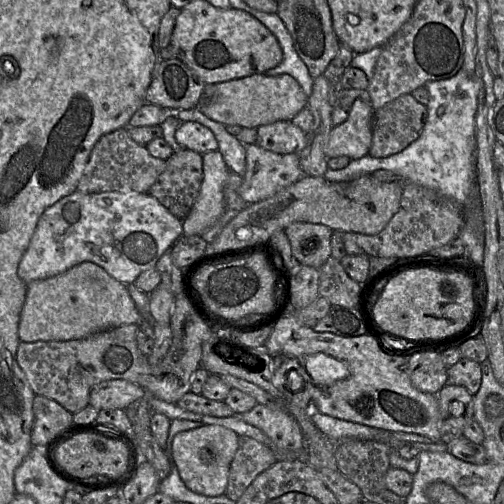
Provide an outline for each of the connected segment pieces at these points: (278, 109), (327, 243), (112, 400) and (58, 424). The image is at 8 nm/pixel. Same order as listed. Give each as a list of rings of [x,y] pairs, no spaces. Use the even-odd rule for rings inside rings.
[[[263,73],[207,84],[197,108],[210,119],[224,125],[258,128],[276,121],[291,121],[307,105],[308,97],[292,76],[267,76]]]
[[[294,222],[284,229],[293,256],[303,266],[321,268],[331,256],[333,230],[323,224]]]
[[[112,379],[95,385],[89,394],[89,405],[97,409],[123,409],[142,398],[145,390],[123,379]]]
[[[35,395],[33,414],[32,447],[42,447],[58,431],[73,422],[73,414],[56,401],[44,396]]]

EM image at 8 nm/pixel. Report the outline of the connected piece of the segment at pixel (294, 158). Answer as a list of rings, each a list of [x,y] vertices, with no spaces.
[[[257,144],[245,148],[246,171],[240,196],[247,204],[267,199],[303,176],[297,154],[278,154]]]

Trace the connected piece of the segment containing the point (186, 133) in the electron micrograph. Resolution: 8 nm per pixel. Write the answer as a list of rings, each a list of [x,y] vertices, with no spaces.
[[[182,122],[175,132],[175,138],[183,148],[201,154],[218,150],[218,141],[213,132],[198,122]]]

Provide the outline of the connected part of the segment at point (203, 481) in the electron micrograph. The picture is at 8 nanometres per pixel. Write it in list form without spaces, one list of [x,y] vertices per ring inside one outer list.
[[[203,425],[176,434],[172,441],[172,459],[185,486],[204,496],[224,495],[238,439],[236,432],[220,425]]]

